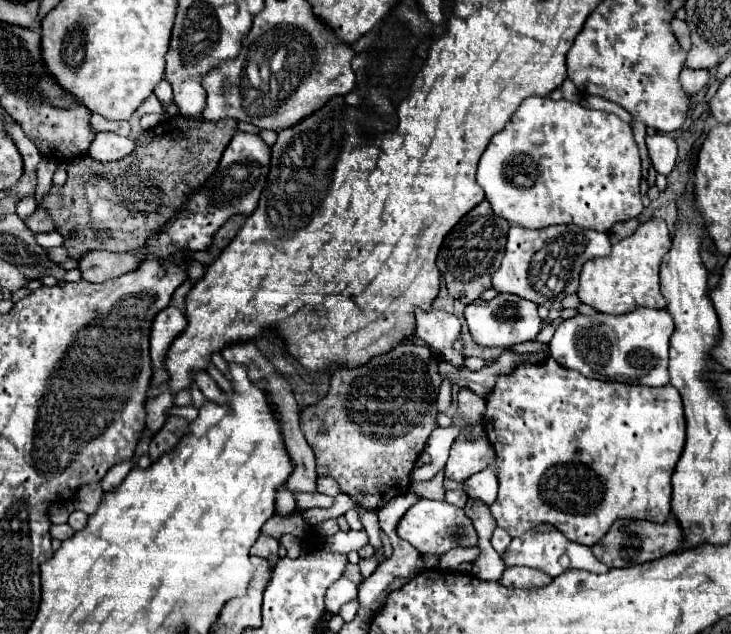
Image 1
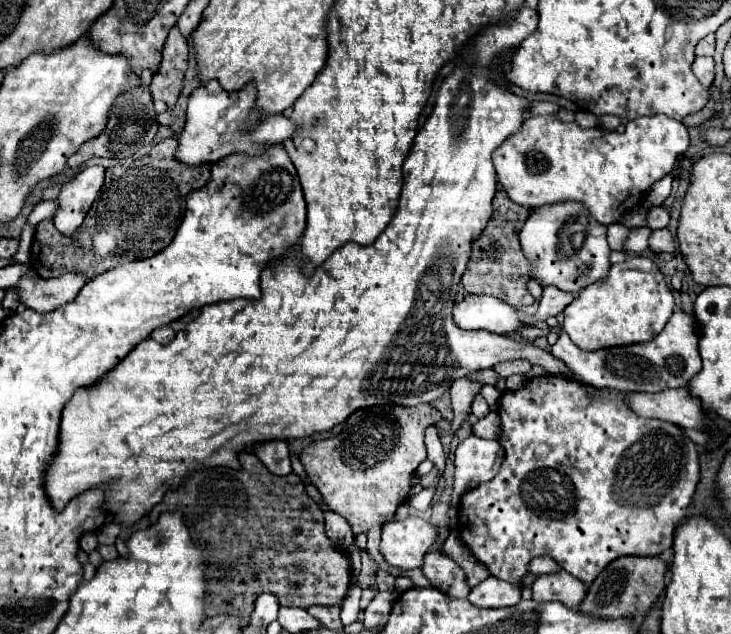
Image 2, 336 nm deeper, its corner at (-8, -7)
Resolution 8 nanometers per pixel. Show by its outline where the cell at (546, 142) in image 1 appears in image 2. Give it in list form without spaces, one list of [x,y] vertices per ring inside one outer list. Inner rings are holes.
[[[546,115],[528,117],[522,129],[494,151],[492,161],[500,185],[518,205],[536,209],[558,201],[582,201],[598,223],[610,225],[618,219],[626,199],[644,195],[672,171],[688,143],[688,129],[666,115],[628,121],[624,133],[604,127],[580,129]]]

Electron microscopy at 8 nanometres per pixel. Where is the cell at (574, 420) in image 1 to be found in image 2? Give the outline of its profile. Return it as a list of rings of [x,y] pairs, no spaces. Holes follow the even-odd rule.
[[[552,375],[534,377],[522,389],[506,391],[500,399],[500,413],[498,415],[500,415],[500,421],[502,421],[502,435],[500,435],[498,441],[502,441],[502,447],[506,451],[502,467],[492,481],[482,483],[482,485],[478,485],[478,487],[474,487],[474,489],[470,489],[462,495],[460,513],[458,513],[458,519],[460,519],[458,521],[458,533],[460,533],[462,543],[466,543],[470,553],[482,565],[486,565],[486,569],[492,577],[498,577],[498,579],[508,581],[516,587],[522,587],[522,577],[528,575],[528,563],[534,557],[548,553],[554,561],[558,561],[558,565],[564,571],[568,571],[570,575],[578,577],[586,585],[590,585],[600,575],[600,571],[610,561],[614,561],[618,557],[624,557],[624,555],[644,555],[644,557],[652,555],[652,557],[656,557],[656,555],[660,555],[660,553],[664,553],[666,549],[672,547],[674,529],[676,529],[678,521],[688,517],[688,507],[690,507],[692,495],[694,495],[698,479],[700,479],[698,447],[684,435],[684,431],[678,425],[658,421],[658,419],[638,417],[624,403],[624,399],[620,397],[618,391],[598,389],[596,397],[588,397],[580,383],[570,381],[570,379],[562,379],[562,377],[552,377]]]

